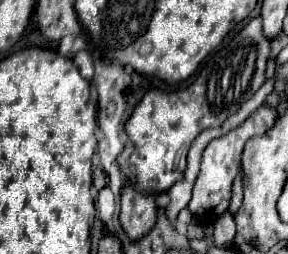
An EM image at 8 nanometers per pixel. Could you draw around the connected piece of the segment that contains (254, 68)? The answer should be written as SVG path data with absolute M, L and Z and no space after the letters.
M255 17L251 19L233 39L229 45L223 45L217 53L211 53L207 57L207 61L201 63L199 75L197 79L179 91L159 91L159 89L151 89L145 93L145 97L139 101L139 105L135 107L133 115L127 119L125 123L125 133L127 133L127 143L123 147L123 151L117 157L117 165L119 169L125 173L127 181L139 191L139 193L165 193L169 191L177 181L183 179L185 175L185 167L187 167L187 151L191 141L207 127L219 127L229 115L233 115L239 105L247 99L253 97L253 93L265 83L265 67L267 67L267 57L271 51L271 43L267 39L263 39L263 31L261 31L261 19Z

